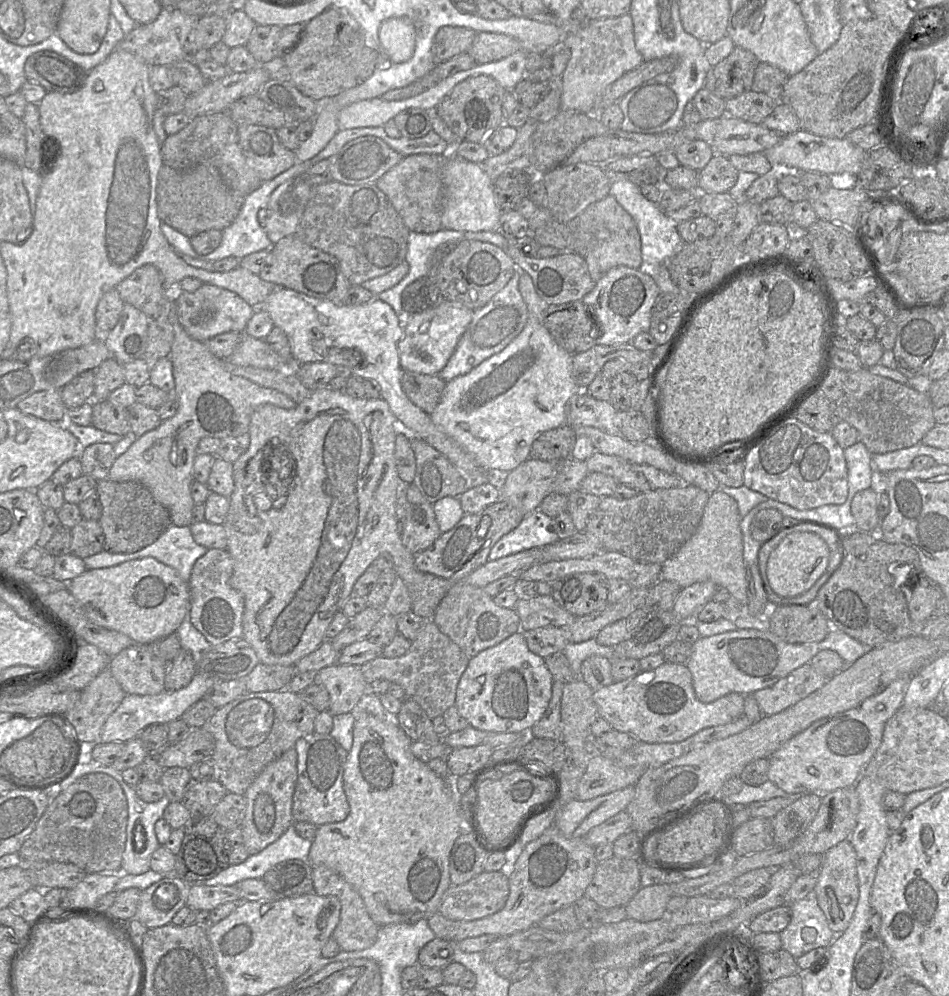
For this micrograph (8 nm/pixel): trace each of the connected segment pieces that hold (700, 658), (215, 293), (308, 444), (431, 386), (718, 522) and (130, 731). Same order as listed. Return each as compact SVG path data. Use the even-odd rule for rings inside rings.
M736 629L709 637L699 637L691 645L686 666L691 672L696 698L713 702L729 693L742 695L771 687L795 669L809 663L816 653L814 645L792 644L769 630Z
M203 283L202 286L199 287L195 292L178 291L174 305L178 320L185 332L191 338L200 342L206 342L207 340L226 332L244 333L247 323L253 316L256 309L261 309L253 308L232 291L205 283Z
M322 387L313 390L309 397L297 404L293 409L284 409L272 404L263 404L257 407L251 415L248 434L250 436L249 447L243 454L233 463L233 479L234 490L229 497L229 509L223 523L227 534L226 550L233 559L233 572L229 579L229 585L244 598L244 613L242 618L243 635L242 638L249 643L254 649L259 662L268 665L295 665L301 658L309 655L316 650L324 640L326 640L326 630L337 612L342 611L346 601L350 598L353 585L357 579L370 567L373 561L382 553L388 553L393 558L394 570L404 583L406 584L411 597L411 611L419 615L425 620L431 619L453 583L447 579L424 573L419 571L414 565L414 554L403 545L401 534L396 523L395 508L397 498L402 488L394 457L395 437L394 422L396 417L390 411L390 408L385 400L381 397L378 399L355 399L346 393L340 393L329 387ZM261 447L264 447L266 452L271 449L274 456L277 456L277 449L279 449L278 457L274 459L282 459L275 461L268 469L275 468L281 475L280 483L285 486L282 491L277 486L277 495L275 487L275 500L272 497L272 507L267 511L259 509L258 492L265 491L264 485L271 485L273 481L277 480L272 472L262 473L262 468L268 462L273 460L268 456L263 465L259 462L258 455Z
M401 370L401 386L406 397L429 416L437 407L446 381L439 375Z
M719 489L711 492L696 531L673 556L668 558L661 565L660 578L671 581L680 588L685 588L698 582L713 581L716 586L726 588L730 595L743 605L746 612L747 567L743 560L743 541L740 520L741 516L738 511L737 503L732 497Z
M196 672L190 683L179 690L163 690L156 695L127 694L117 709L106 720L100 736L100 743L127 742L151 724L167 725L173 720L181 718L185 711L199 700L219 681L206 674Z

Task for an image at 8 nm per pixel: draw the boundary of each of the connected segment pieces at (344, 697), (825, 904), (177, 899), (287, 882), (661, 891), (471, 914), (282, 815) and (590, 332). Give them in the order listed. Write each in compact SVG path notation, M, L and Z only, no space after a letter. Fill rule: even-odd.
M335 663L314 675L314 684L322 685L329 693L328 712L335 716L353 712L368 690L360 666Z
M849 839L831 847L822 856L822 864L817 872L814 891L829 928L835 933L843 933L851 922L859 899L857 857Z
M176 875L164 877L141 892L137 919L148 929L172 923L174 915L186 905L190 885Z
M298 859L283 861L268 870L262 880L280 897L295 897L313 892L313 866Z
M660 883L641 887L626 904L625 912L629 919L649 922L667 917L666 906L673 897L669 884Z
M484 871L464 884L451 885L438 913L453 921L478 920L500 911L508 895L508 877L501 871Z
M294 747L286 751L263 769L244 794L246 813L240 828L243 845L250 855L261 852L278 840L294 823L292 801L297 780L297 756Z
M581 300L549 305L542 313L542 325L570 354L585 352L598 344L599 327L592 310Z

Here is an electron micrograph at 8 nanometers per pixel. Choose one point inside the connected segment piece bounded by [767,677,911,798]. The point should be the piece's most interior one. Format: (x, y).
(831, 754)

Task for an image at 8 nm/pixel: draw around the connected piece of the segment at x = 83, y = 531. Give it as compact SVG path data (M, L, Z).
M82 519L71 530L71 553L81 559L104 549L104 533L97 520Z

